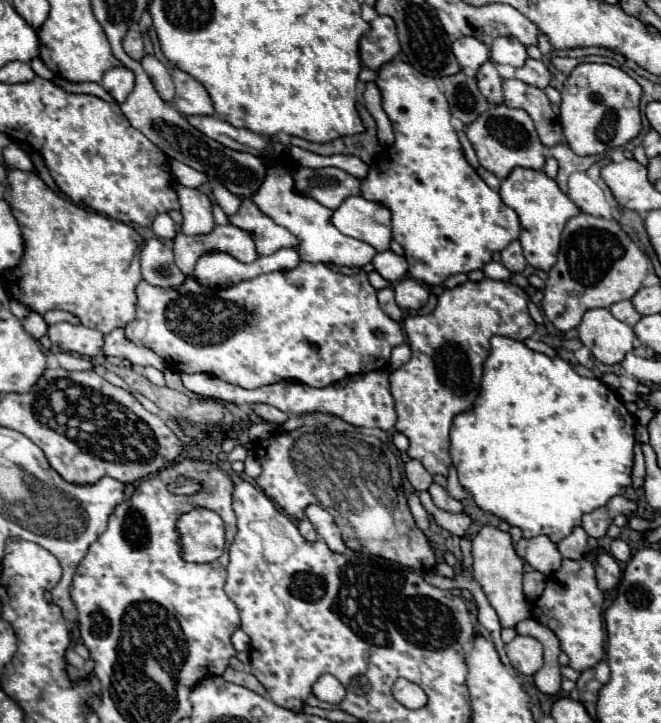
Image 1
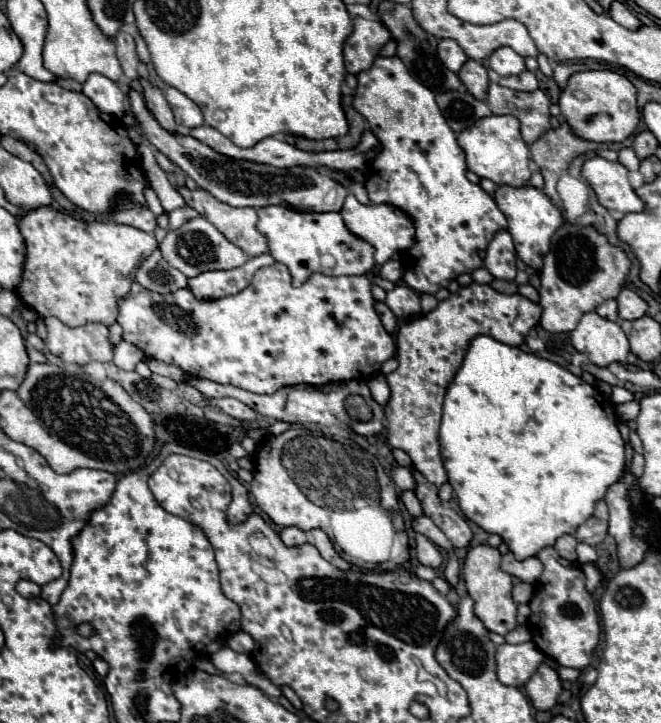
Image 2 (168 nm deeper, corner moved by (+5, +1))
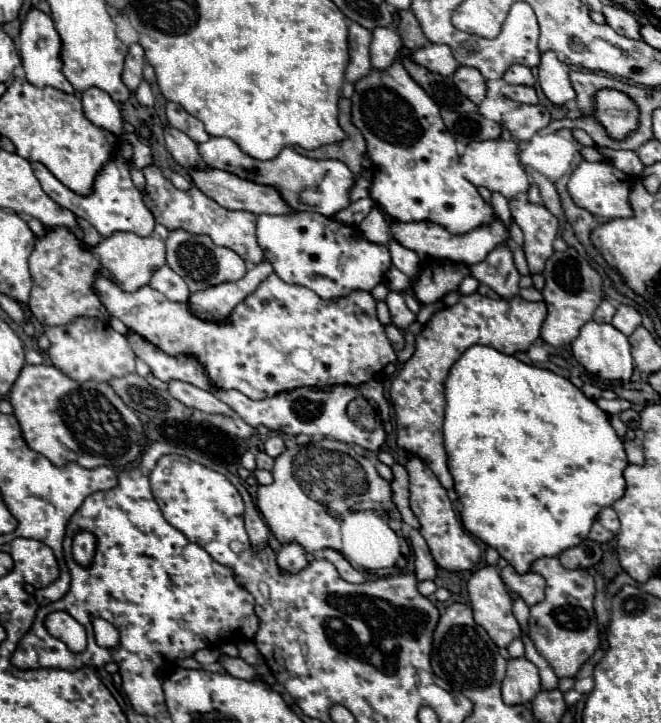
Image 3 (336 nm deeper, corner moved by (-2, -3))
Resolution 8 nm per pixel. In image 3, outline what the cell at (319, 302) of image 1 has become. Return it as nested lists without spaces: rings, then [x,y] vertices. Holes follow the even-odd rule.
[[[275,272],[269,274],[259,288],[247,296],[241,304],[237,304],[231,316],[225,322],[209,322],[197,318],[187,302],[171,302],[161,292],[143,286],[137,292],[123,292],[111,280],[99,276],[95,280],[95,290],[103,302],[103,306],[111,312],[111,316],[119,318],[131,332],[149,340],[157,348],[161,348],[167,356],[191,354],[199,360],[203,370],[207,372],[211,384],[217,388],[233,388],[249,396],[251,400],[273,398],[279,392],[313,386],[325,388],[333,384],[349,384],[359,386],[373,380],[383,368],[391,362],[397,362],[397,352],[393,350],[389,338],[385,336],[385,326],[377,318],[375,298],[365,290],[353,290],[347,296],[323,300],[309,288],[285,284]]]

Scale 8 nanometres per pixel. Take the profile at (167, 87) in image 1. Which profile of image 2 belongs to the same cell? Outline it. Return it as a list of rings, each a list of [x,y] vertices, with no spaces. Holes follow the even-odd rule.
[[[140,80],[144,86],[144,100],[146,100],[146,108],[152,112],[152,116],[158,120],[158,124],[162,128],[166,128],[170,134],[176,134],[176,122],[172,116],[172,110],[164,98],[164,94],[154,88],[148,80]]]

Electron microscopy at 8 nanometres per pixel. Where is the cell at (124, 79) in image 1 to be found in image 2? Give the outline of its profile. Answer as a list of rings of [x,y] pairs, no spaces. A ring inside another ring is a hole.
[[[90,74],[88,80],[84,82],[82,92],[94,102],[94,106],[110,116],[122,118],[124,116],[124,94],[118,88],[116,82],[100,76],[100,74]]]

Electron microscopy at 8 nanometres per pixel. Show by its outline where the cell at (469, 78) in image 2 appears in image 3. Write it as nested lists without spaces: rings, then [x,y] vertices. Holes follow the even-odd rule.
[[[459,66],[453,74],[453,82],[475,104],[481,104],[487,96],[487,82],[481,76],[481,72],[477,72],[477,68]]]

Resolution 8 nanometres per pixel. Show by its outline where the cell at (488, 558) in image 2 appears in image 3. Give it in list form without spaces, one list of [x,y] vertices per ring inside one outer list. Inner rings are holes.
[[[483,566],[479,570],[473,572],[473,576],[467,582],[467,592],[469,592],[469,600],[471,600],[471,608],[473,608],[473,616],[477,620],[477,624],[481,624],[487,634],[491,636],[491,640],[501,648],[501,646],[509,646],[511,640],[519,638],[521,630],[519,624],[511,612],[513,608],[513,598],[497,570],[497,566]]]

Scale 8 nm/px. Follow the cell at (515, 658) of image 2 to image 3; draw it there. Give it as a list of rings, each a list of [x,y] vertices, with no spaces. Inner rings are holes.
[[[509,658],[507,678],[503,680],[505,704],[527,704],[541,690],[539,670],[527,658]]]

